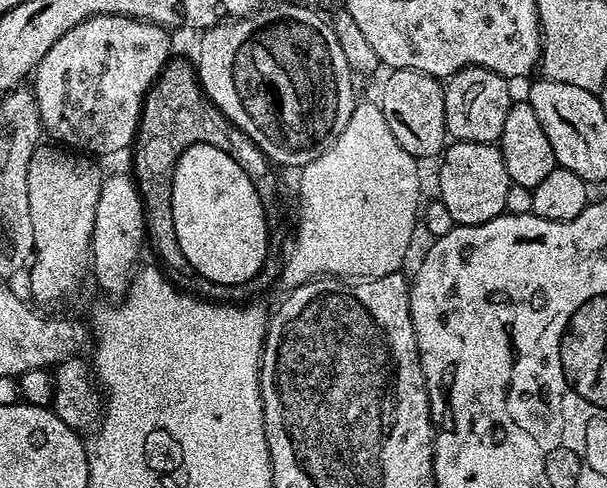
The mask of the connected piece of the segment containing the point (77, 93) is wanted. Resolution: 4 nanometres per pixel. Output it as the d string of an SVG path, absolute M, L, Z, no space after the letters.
M92 16L62 34L62 38L58 38L58 42L54 42L36 63L30 80L47 139L96 158L112 156L127 144L129 147L136 138L136 125L140 122L140 108L148 87L170 59L168 51L172 48L172 40L168 36L171 36L169 29L151 24L149 20L136 20L133 16Z

